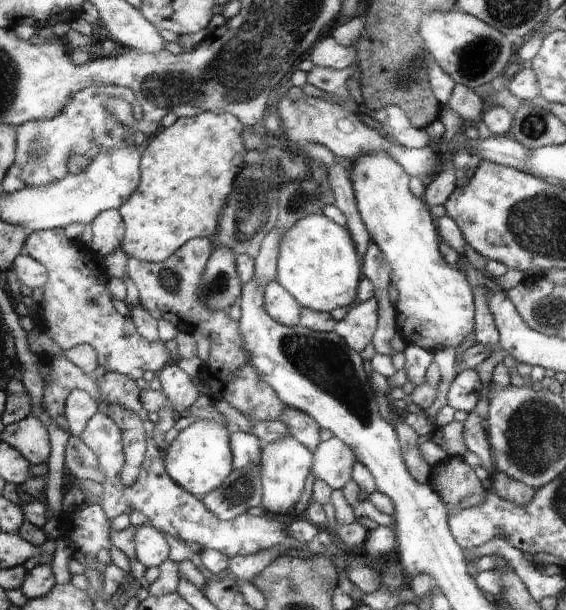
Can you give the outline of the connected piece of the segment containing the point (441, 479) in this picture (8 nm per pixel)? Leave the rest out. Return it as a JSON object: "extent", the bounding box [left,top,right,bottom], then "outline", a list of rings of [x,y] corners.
{"extent":[430,455,486,512],"outline":[[[447,455],[443,462],[432,467],[430,484],[450,512],[459,512],[463,498],[486,492],[477,475],[463,457]]]}

